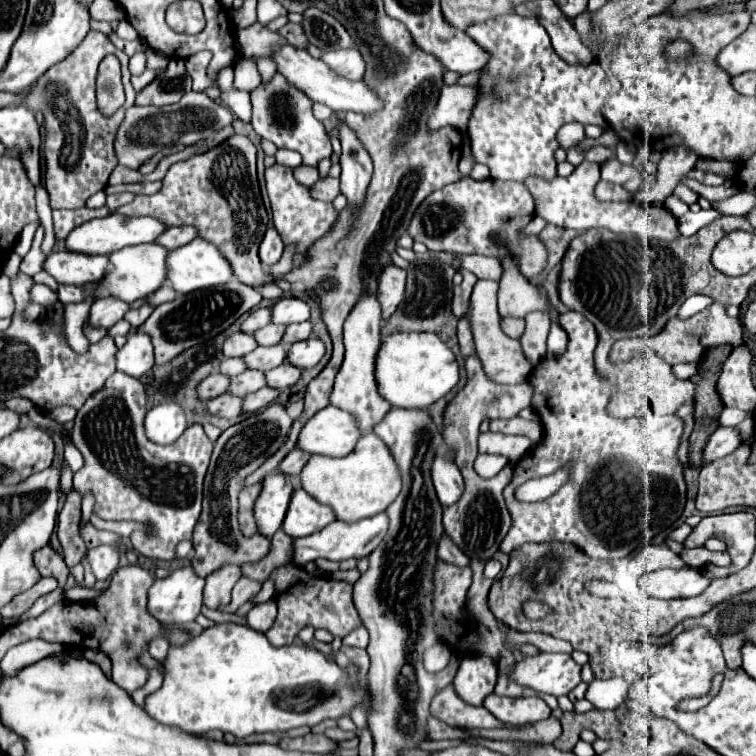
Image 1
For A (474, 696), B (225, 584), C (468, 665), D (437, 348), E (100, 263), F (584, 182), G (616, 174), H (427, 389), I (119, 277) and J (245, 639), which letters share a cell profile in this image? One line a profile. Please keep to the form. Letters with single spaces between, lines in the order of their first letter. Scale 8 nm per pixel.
A C
B
D H
E
F
G
I
J

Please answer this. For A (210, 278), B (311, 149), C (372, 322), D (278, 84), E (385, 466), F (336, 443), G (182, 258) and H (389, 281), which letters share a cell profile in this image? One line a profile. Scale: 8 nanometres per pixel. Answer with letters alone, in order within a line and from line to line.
A G
B D
C
E
F
H

